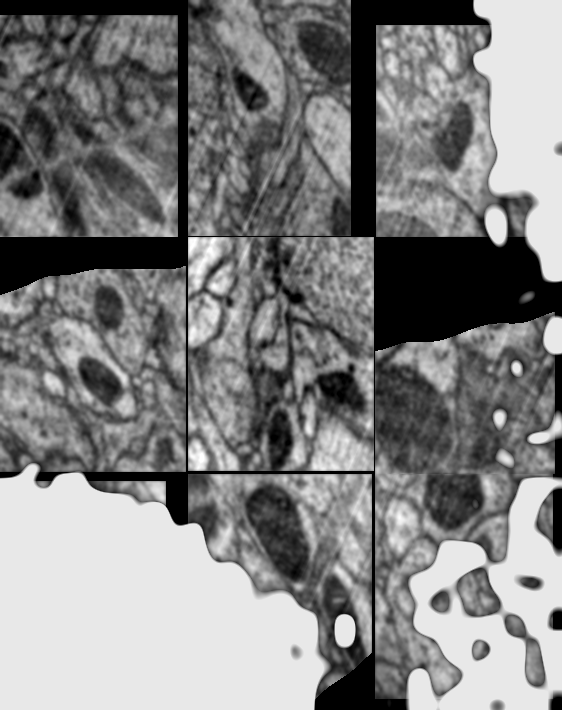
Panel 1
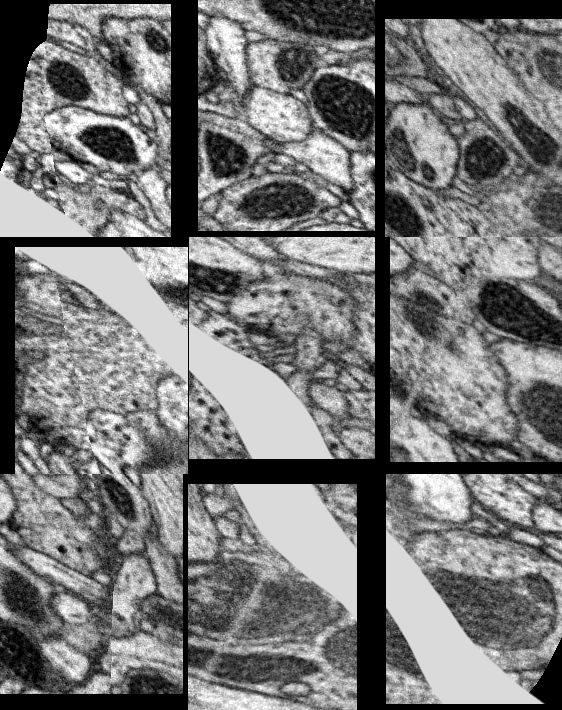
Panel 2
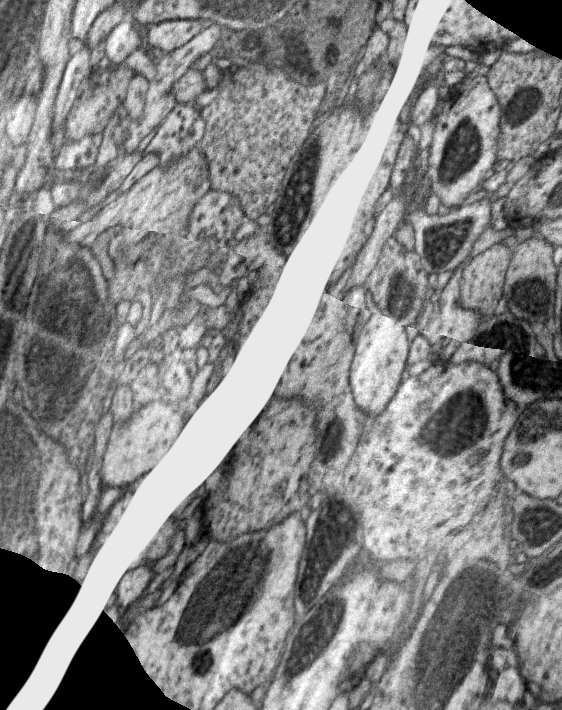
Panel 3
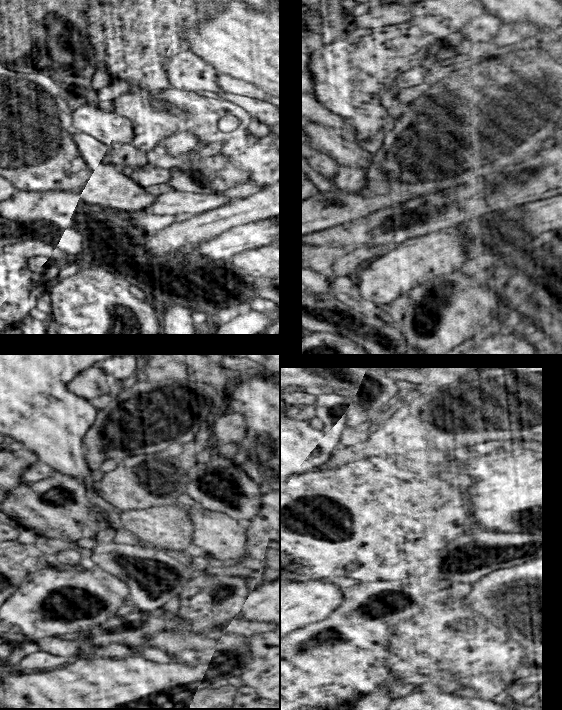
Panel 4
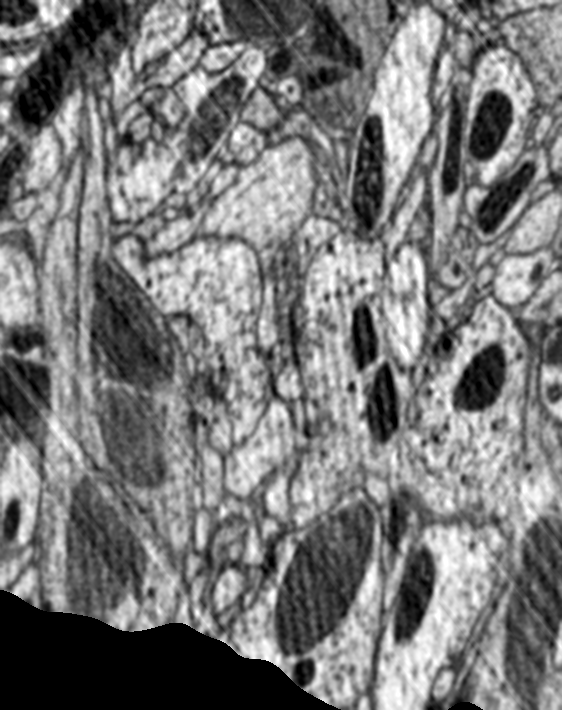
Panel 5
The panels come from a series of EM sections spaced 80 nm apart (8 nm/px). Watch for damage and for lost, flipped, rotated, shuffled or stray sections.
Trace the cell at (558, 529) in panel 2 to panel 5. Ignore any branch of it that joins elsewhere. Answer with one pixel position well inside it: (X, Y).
(229, 587)

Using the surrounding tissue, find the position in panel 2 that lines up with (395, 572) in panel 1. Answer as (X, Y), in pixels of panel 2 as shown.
(361, 203)

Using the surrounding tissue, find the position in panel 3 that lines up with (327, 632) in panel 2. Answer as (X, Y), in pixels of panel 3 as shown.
(25, 413)

